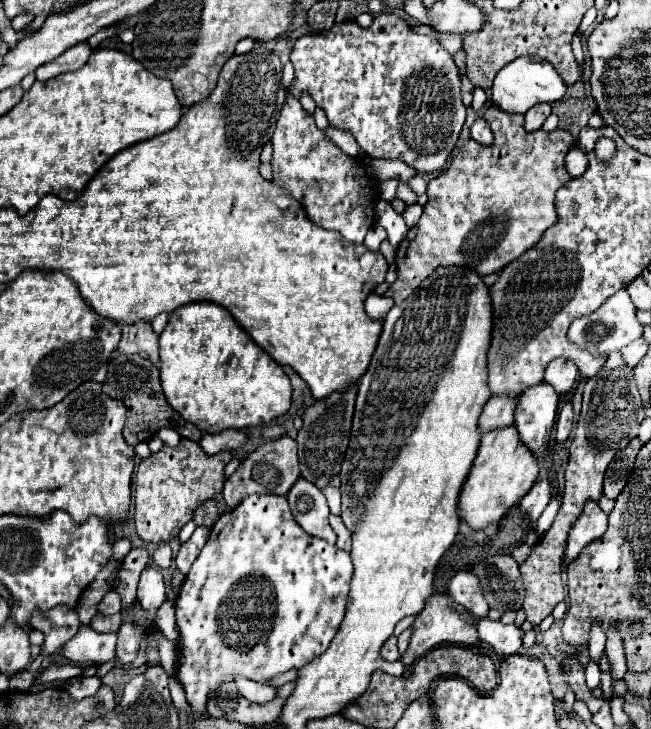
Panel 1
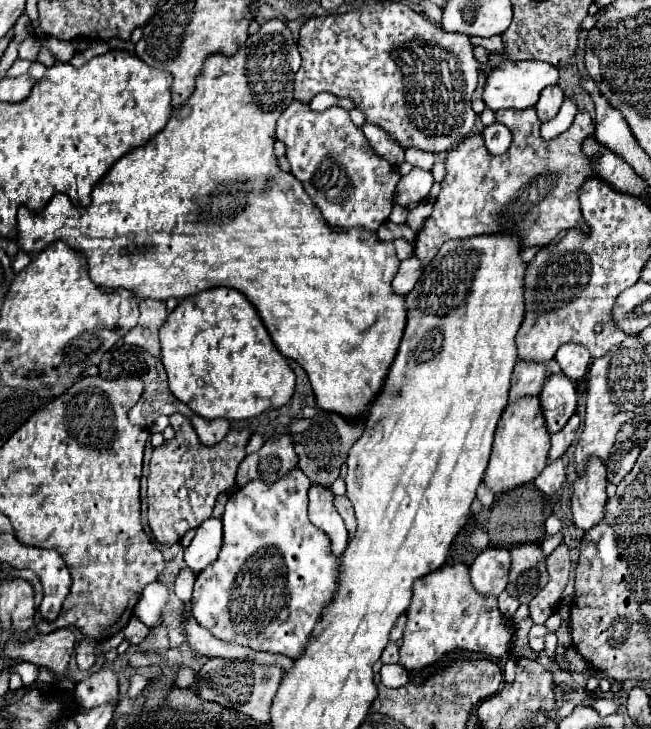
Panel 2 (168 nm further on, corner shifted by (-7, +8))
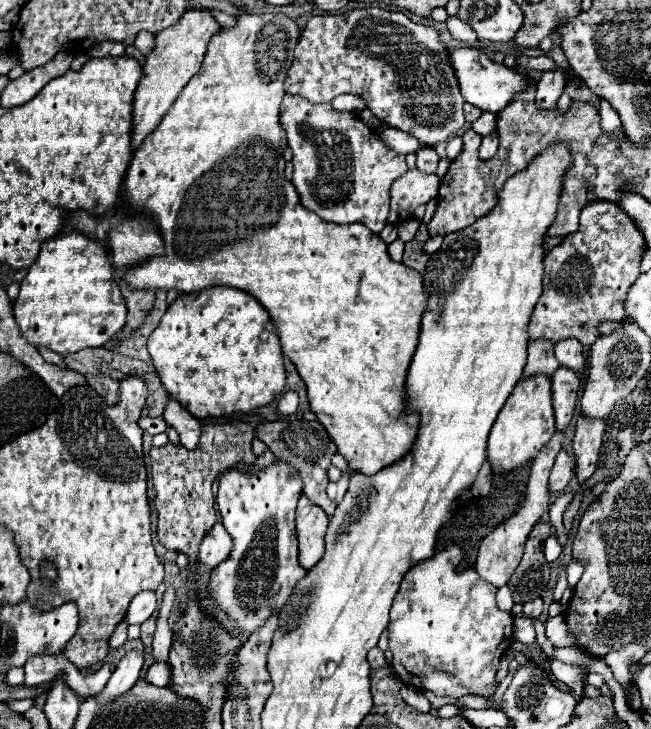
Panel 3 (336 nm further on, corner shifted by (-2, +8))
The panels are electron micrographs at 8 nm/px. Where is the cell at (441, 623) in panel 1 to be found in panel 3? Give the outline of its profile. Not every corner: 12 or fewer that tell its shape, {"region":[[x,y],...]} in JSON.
{"region":[[457,544],[409,568],[391,666],[437,696],[493,696],[513,616]]}

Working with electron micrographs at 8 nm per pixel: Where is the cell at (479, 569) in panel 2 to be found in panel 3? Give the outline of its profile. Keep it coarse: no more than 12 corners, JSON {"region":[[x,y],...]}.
{"region":[[563,432],[533,460],[521,508],[489,532],[477,574],[507,584],[549,508],[549,472]]}

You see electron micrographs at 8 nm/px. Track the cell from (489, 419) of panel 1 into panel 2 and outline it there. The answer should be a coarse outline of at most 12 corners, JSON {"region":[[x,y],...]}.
{"region":[[516,362],[508,402],[538,396],[542,380],[560,372],[546,364]]}

